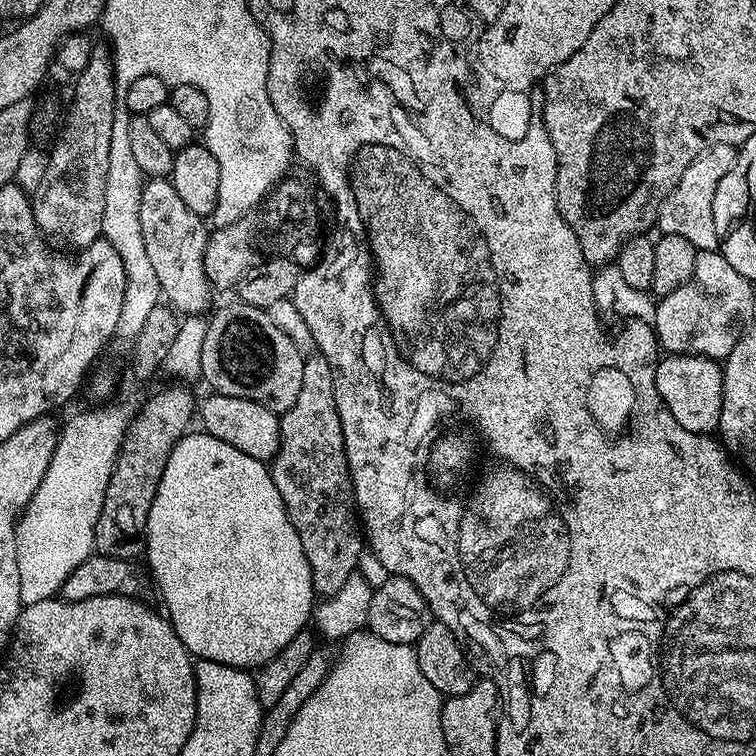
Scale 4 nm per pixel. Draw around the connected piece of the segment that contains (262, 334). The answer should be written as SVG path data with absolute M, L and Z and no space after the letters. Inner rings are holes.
M243 302L235 303L208 320L206 338L202 342L200 376L212 387L209 389L213 393L230 398L246 398L250 402L258 402L258 406L266 406L266 410L283 414L290 410L290 406L294 406L298 390L302 390L302 370L306 356L294 346L265 309L255 308Z

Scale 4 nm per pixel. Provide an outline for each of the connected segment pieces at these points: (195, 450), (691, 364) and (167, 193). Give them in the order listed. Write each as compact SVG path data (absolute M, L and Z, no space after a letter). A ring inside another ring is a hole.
M203 430L189 431L172 448L170 458L166 462L166 470L162 470L162 482L158 482L158 494L150 506L148 519L148 539L146 541L146 568L154 581L154 588L160 591L164 599L163 611L172 623L172 629L192 653L196 660L222 662L226 666L245 670L259 669L260 665L270 662L294 634L305 631L313 619L314 593L312 591L312 575L310 562L306 562L306 554L302 550L302 542L298 539L298 530L290 522L286 514L286 506L282 502L282 494L278 494L278 486L274 486L274 478L269 465L258 458L250 458L250 454L242 454L242 450L234 450L230 442L222 442Z
M668 354L656 365L656 386L666 410L682 430L712 434L719 429L722 414L724 369L705 356Z
M153 177L140 191L139 225L146 244L147 255L160 281L163 297L177 313L201 315L212 294L211 285L205 278L205 248L210 230L207 223L179 197L169 179Z

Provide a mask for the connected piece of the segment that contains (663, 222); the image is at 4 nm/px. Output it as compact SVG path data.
M719 144L710 146L682 170L682 178L666 194L666 198L660 203L660 213L655 222L657 229L665 236L678 234L678 238L686 238L690 246L694 246L697 252L715 252L719 249L720 239L718 230L714 226L714 194L718 194L718 182L734 170L736 153L738 151L735 144Z

